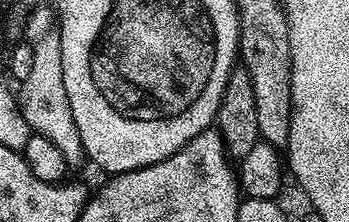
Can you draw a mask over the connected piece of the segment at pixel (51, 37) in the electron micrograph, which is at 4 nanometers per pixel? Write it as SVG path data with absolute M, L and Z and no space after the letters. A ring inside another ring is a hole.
M52 29L45 33L41 39L32 44L33 64L28 78L20 82L17 100L20 113L26 120L32 132L40 137L53 140L62 154L68 166L75 167L84 160L83 144L80 132L73 121L72 108L69 105L69 97L65 90L64 68L61 62L61 45L58 30Z

